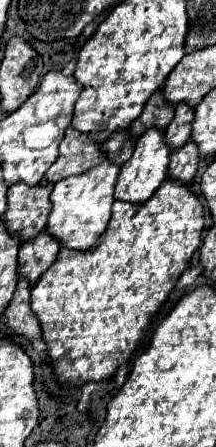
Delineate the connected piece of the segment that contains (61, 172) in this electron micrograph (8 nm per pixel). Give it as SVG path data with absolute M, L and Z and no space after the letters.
M69 127L65 133L65 139L59 145L59 157L47 169L43 183L57 183L59 179L65 179L69 175L85 173L87 169L103 161L105 153L91 137L83 137L81 133L75 133L77 143L73 145L73 133L75 133L73 127Z

